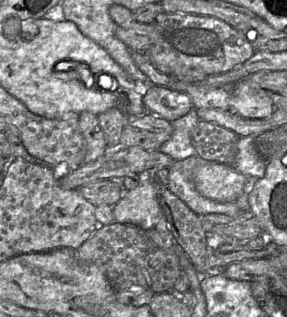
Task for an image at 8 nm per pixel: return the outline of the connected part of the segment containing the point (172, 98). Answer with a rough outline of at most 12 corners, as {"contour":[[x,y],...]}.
{"contour":[[147,85],[147,112],[169,122],[193,108],[188,94]]}

